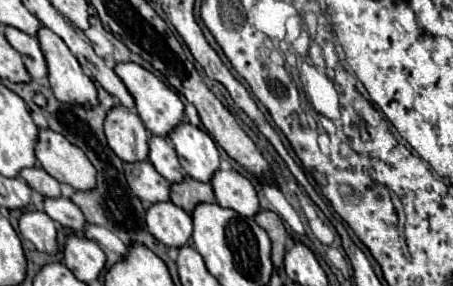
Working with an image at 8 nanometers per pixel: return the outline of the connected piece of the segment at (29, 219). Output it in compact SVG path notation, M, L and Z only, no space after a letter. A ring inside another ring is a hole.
M25 212L19 220L19 230L39 252L57 254L57 224L45 212Z

